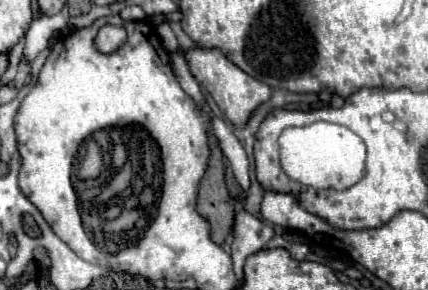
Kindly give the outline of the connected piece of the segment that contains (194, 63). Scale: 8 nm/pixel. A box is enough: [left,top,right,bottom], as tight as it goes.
[184,48,270,126]

